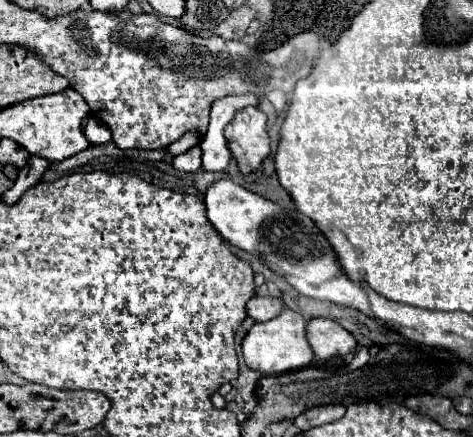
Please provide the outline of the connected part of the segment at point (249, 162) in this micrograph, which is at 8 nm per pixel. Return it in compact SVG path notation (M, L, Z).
M247 106L245 110L237 110L237 116L225 126L227 146L243 174L257 170L261 160L271 152L265 122L267 116L259 108Z

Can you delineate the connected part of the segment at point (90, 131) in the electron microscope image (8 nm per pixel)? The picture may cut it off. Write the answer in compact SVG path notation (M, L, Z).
M89 115L84 134L92 146L107 144L112 140L112 134L106 124Z

